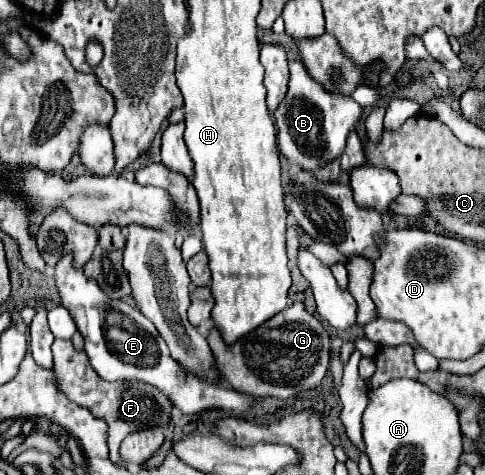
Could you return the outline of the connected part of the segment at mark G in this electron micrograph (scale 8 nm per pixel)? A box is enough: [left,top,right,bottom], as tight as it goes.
[208,301,332,399]

